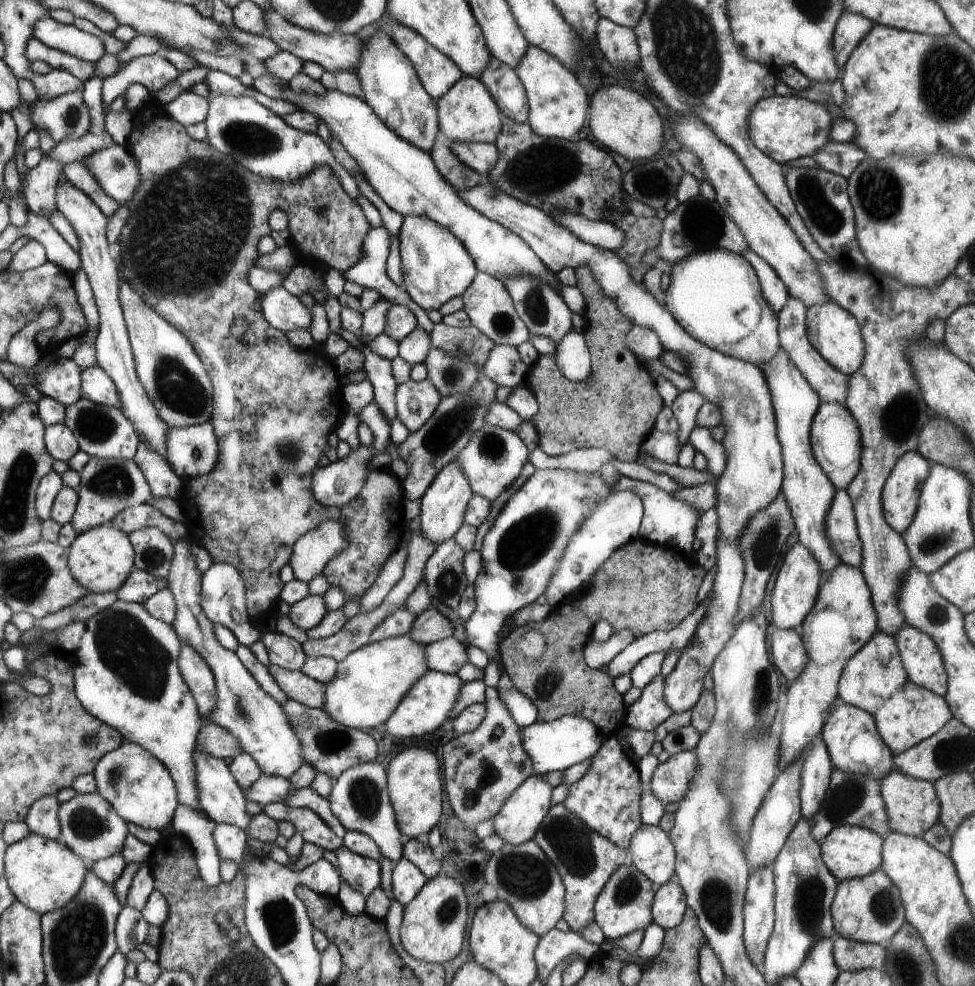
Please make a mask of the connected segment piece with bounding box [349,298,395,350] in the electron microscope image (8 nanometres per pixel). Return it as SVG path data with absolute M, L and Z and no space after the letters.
M379 298L371 308L367 308L363 314L363 326L355 336L349 336L351 346L359 346L363 350L363 344L367 344L369 340L373 340L375 336L385 332L385 318L389 308L393 308L395 304L391 300Z

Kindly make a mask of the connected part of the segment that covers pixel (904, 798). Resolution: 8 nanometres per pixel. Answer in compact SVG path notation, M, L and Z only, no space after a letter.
M889 772L881 780L881 798L885 802L889 832L903 836L921 836L939 820L939 798L935 786L925 780L915 780L899 772Z

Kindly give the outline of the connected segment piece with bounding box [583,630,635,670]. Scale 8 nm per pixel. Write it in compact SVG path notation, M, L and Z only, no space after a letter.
M619 630L613 632L605 642L595 642L589 640L583 646L583 654L585 654L585 664L589 668L601 668L605 664L609 664L625 646L629 646L635 640L633 630Z

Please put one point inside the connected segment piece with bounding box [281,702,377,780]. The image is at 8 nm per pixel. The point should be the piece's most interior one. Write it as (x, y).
(330, 748)

